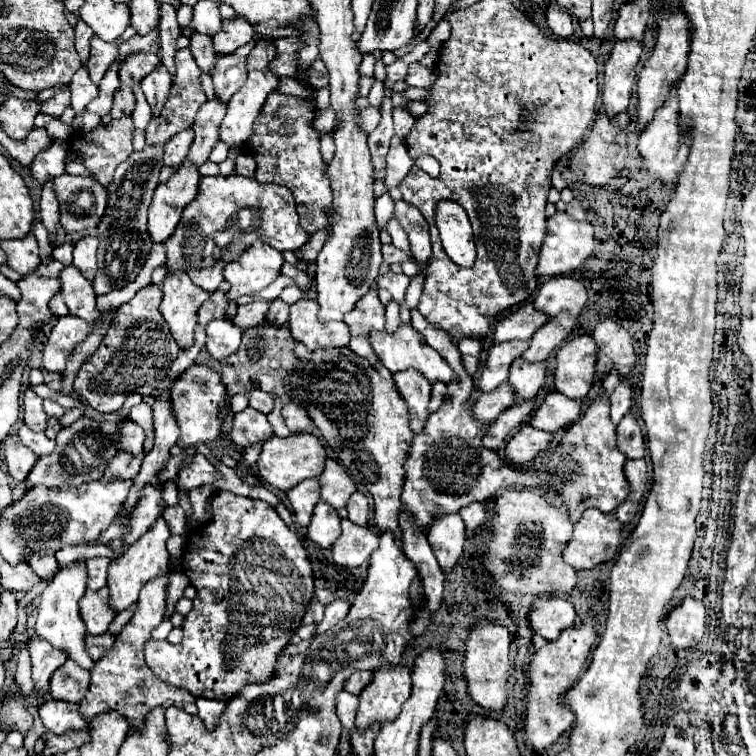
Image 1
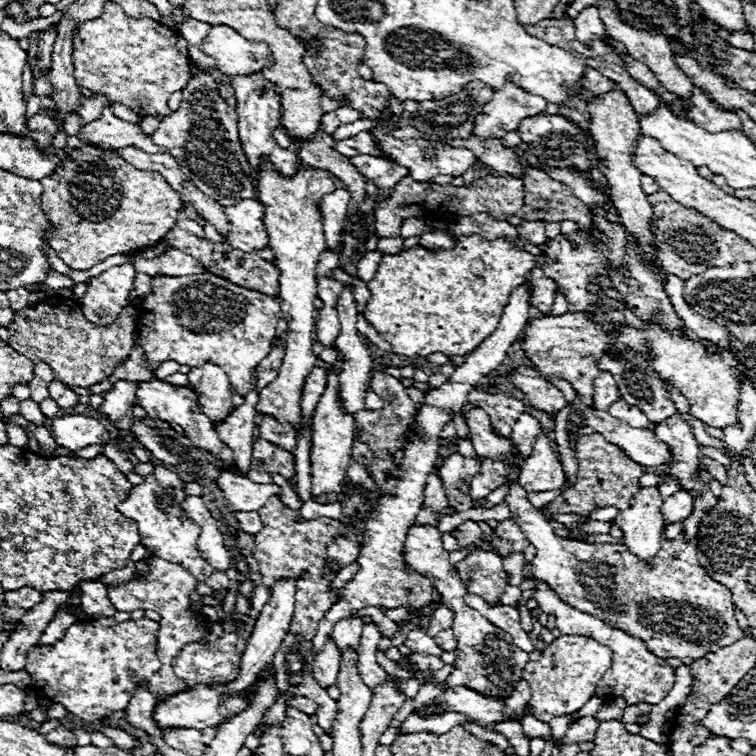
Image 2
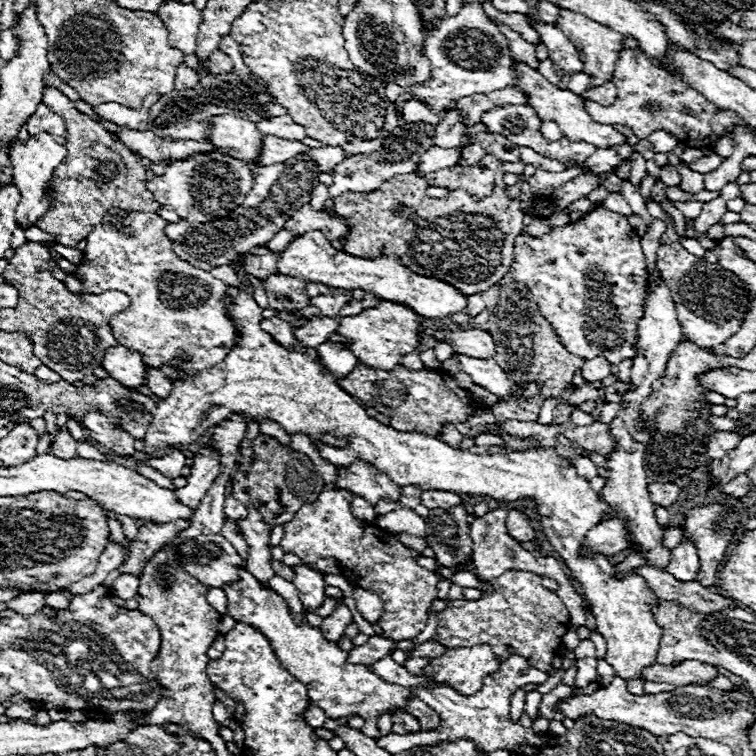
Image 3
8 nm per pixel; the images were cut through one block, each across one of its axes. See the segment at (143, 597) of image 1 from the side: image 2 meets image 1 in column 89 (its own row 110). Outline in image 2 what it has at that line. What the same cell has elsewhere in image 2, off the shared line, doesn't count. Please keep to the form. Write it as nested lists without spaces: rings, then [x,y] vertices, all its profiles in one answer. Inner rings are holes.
[[[700,88],[692,92],[692,108],[686,112],[686,120],[694,120],[700,128],[708,132],[724,132],[724,130],[742,130],[740,118],[734,112],[716,110],[716,106],[702,94]]]

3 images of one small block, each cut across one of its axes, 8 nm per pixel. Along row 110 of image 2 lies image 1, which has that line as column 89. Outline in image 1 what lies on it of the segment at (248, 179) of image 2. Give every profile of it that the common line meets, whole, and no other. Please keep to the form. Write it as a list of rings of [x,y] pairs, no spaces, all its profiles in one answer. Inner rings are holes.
[[[62,174],[54,178],[54,190],[60,194],[60,224],[66,232],[80,232],[96,228],[106,210],[106,188],[92,176]]]

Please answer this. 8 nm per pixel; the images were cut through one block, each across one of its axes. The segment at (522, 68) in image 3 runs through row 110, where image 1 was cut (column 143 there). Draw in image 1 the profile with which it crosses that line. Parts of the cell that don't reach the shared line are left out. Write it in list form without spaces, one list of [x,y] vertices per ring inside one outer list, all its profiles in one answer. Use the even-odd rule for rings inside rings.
[[[158,518],[152,530],[148,530],[138,542],[128,546],[126,552],[118,560],[112,560],[110,570],[108,570],[108,588],[110,588],[110,608],[116,614],[138,602],[138,592],[142,590],[146,582],[150,582],[152,578],[166,576],[168,562],[170,562],[170,554],[166,550],[168,536],[170,536],[168,524],[164,522],[164,518]]]

